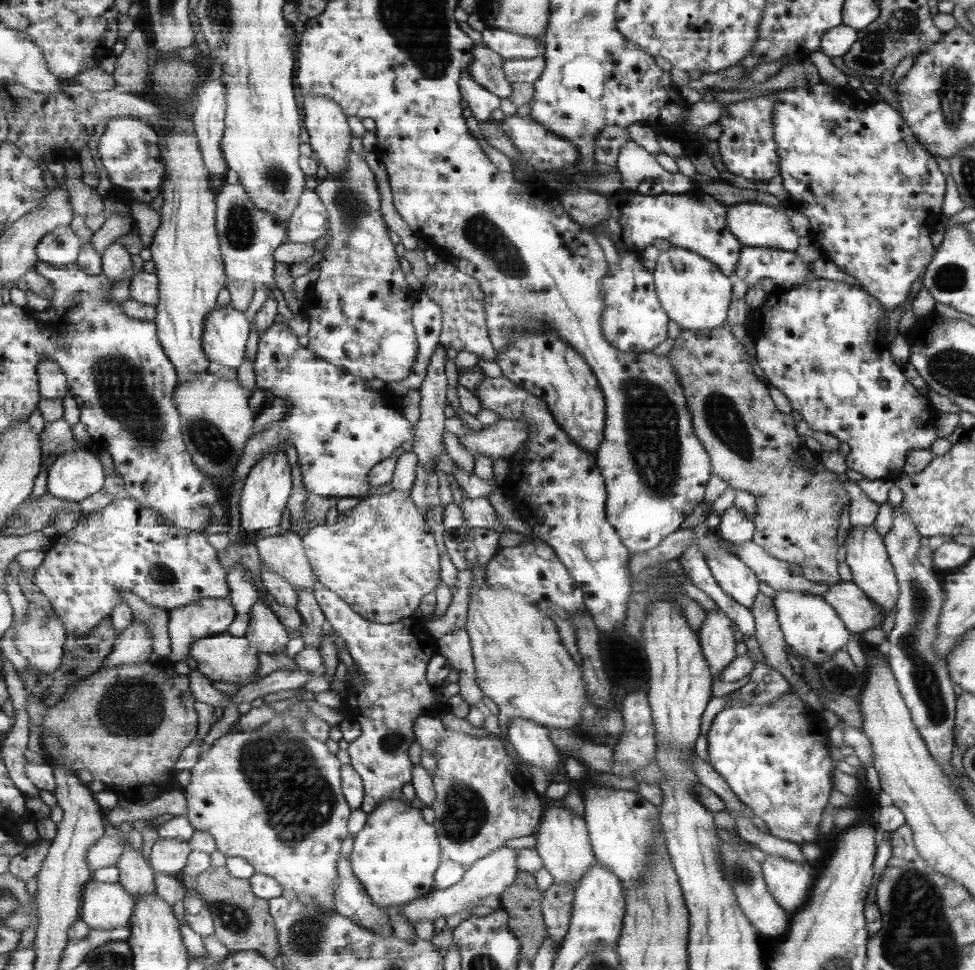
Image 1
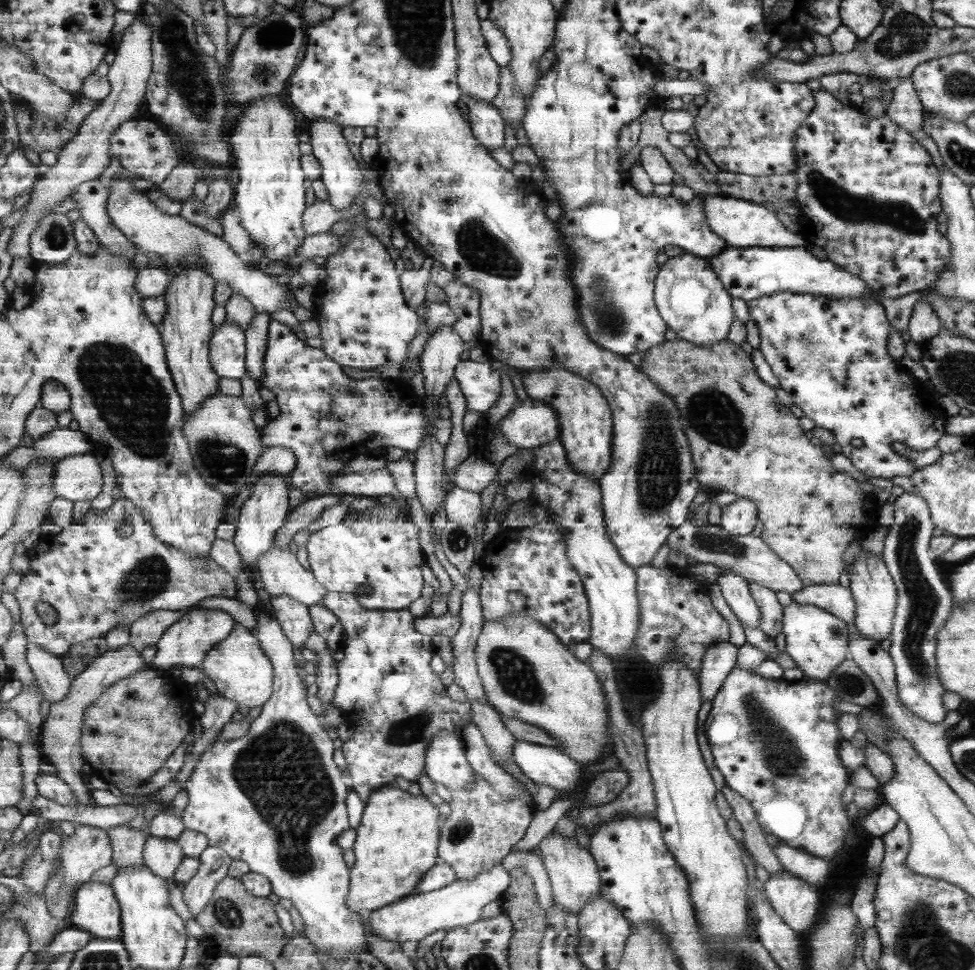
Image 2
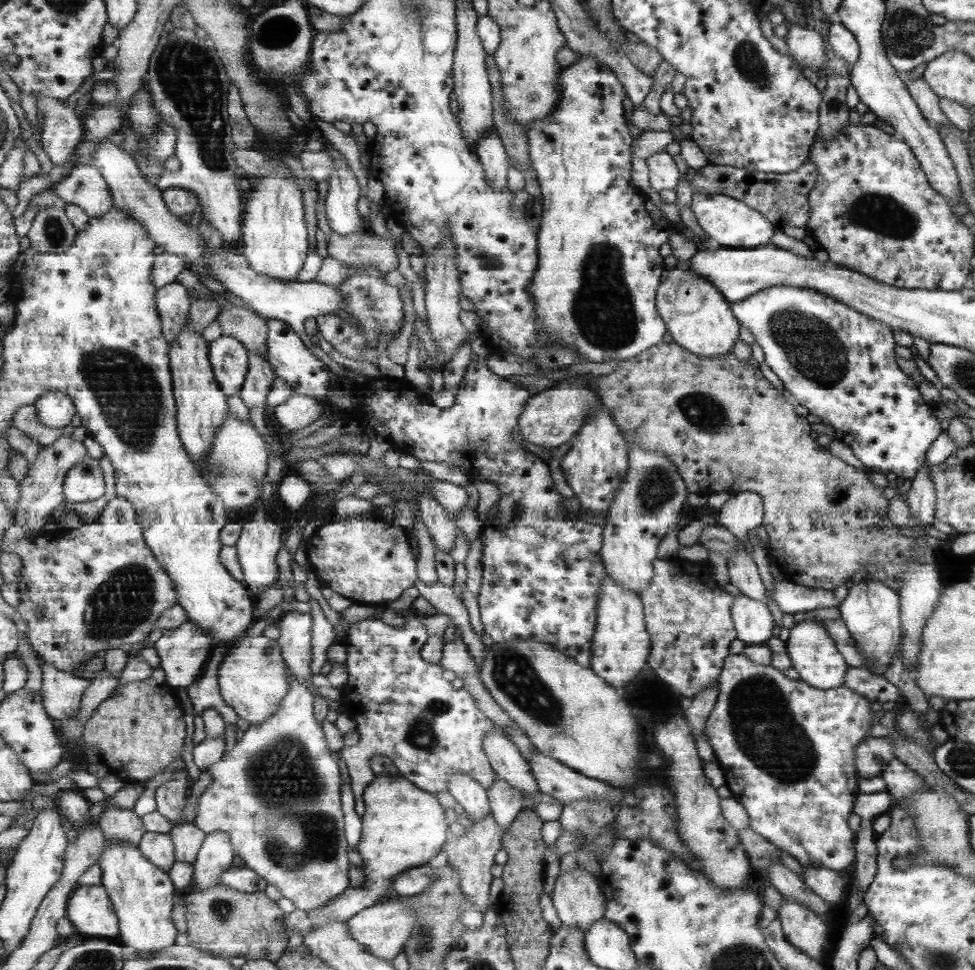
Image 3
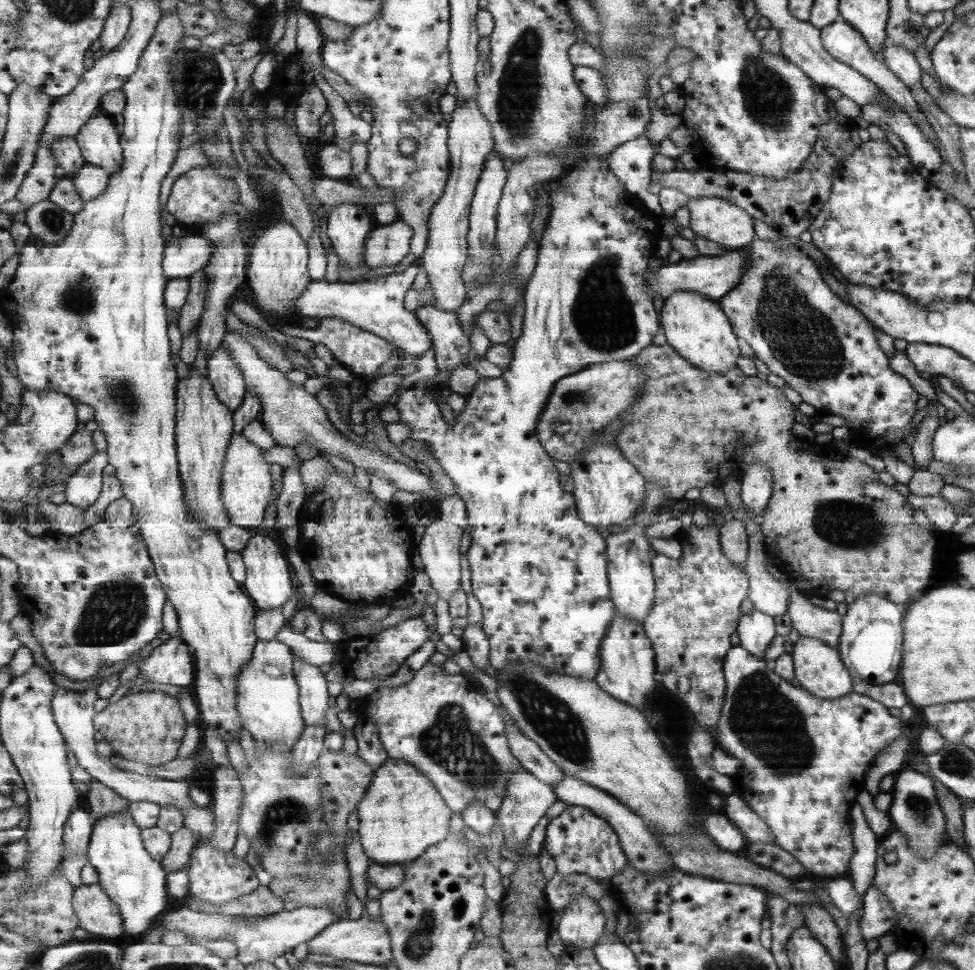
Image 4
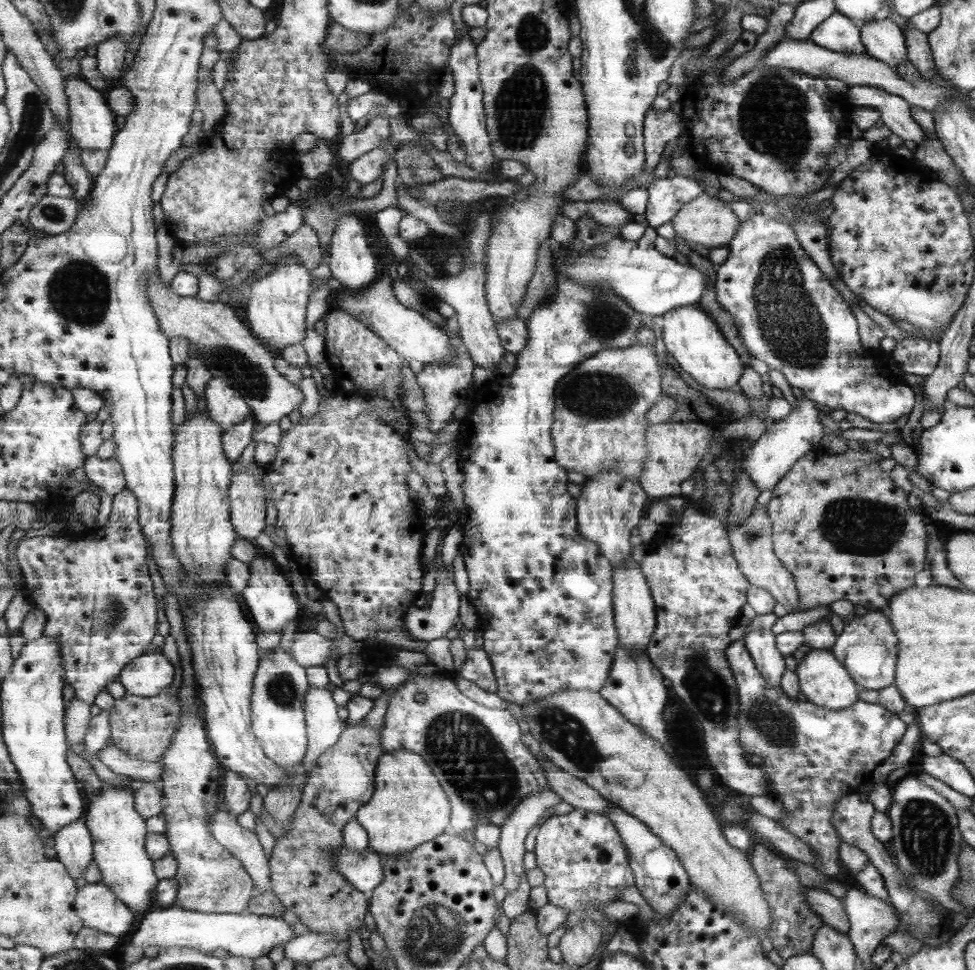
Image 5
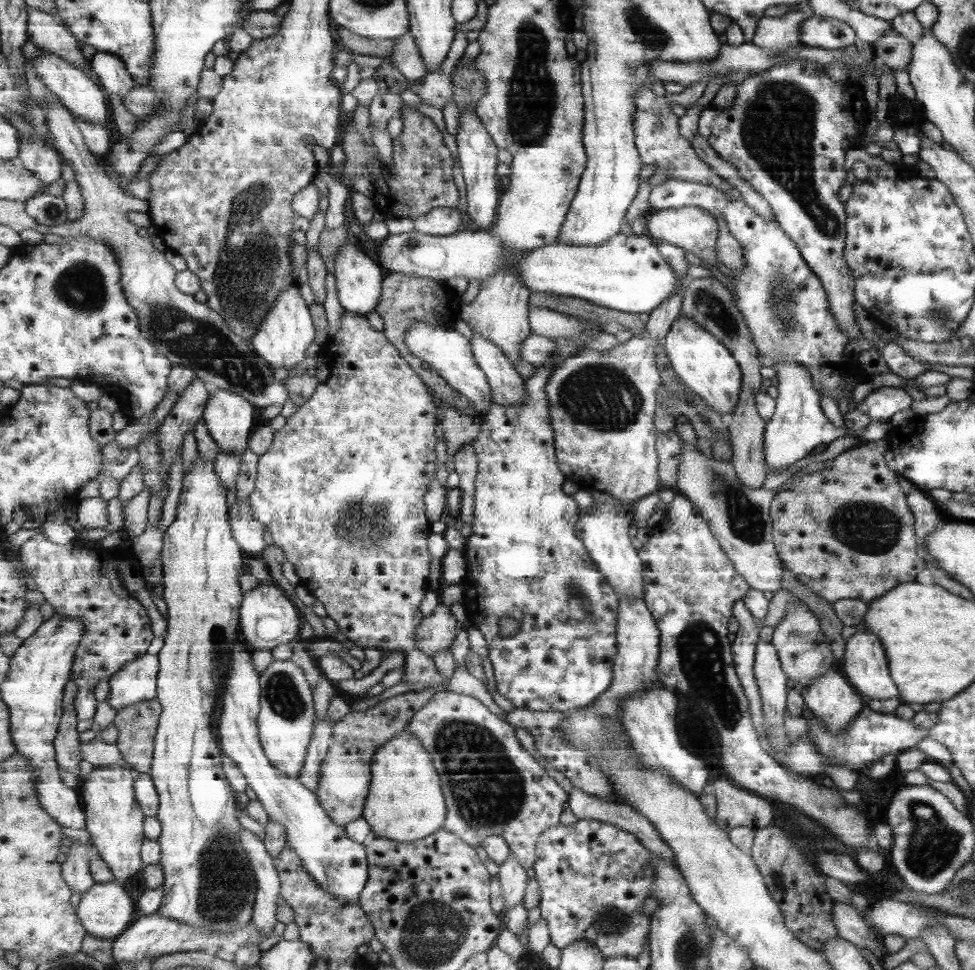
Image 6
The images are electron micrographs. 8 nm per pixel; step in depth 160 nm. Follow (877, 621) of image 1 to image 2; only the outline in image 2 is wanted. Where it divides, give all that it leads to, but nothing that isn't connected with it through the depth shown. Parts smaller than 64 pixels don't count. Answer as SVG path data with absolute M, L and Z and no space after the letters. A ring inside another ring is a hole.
M818 584L801 587L790 594L793 602L812 604L836 615L845 622L852 623L854 602L851 591L839 584Z

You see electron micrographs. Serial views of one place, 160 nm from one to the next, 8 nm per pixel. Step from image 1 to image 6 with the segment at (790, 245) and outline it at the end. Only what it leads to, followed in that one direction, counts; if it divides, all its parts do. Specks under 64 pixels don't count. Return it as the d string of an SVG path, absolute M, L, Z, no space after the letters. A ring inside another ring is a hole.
M685 207L659 210L651 210L647 218L646 234L656 242L669 242L686 252L693 253L699 259L705 261L709 266L717 268L715 258L715 239L717 238L717 225L713 216L705 209L698 207Z

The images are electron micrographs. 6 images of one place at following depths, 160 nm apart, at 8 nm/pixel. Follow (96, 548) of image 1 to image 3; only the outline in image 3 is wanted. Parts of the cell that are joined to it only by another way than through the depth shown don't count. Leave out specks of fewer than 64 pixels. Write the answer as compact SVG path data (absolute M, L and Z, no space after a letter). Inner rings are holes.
M121 496L107 503L97 522L83 524L79 530L49 531L46 535L5 541L2 548L20 554L22 558L23 572L18 582L21 604L18 611L28 624L32 647L43 661L67 673L74 674L84 662L93 660L96 654L114 648L129 649L131 645L147 640L163 612L179 602L176 583L149 548L136 508L129 499Z

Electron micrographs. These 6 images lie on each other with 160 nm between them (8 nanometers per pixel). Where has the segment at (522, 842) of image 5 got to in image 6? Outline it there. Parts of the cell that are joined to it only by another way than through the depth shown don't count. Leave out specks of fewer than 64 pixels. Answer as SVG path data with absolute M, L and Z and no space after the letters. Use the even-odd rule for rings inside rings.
M511 855L505 864L499 866L498 878L502 884L506 908L511 909L524 904L526 890L530 883L527 869L515 855Z

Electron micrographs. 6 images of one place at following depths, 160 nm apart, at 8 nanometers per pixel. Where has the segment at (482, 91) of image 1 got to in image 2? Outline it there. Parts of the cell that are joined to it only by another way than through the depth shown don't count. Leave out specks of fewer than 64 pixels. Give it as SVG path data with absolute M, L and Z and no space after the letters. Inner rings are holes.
M466 94L463 102L467 104L468 120L472 126L472 131L483 146L488 150L497 150L505 146L505 126L506 122L500 110L497 110L492 102L476 100Z

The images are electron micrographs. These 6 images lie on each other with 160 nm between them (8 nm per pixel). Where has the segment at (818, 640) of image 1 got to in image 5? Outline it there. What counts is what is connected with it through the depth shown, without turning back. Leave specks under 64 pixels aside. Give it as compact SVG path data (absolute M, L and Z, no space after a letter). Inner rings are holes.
M809 649L795 668L798 688L809 703L817 704L827 710L848 709L859 701L859 688L848 675L843 664L830 652Z

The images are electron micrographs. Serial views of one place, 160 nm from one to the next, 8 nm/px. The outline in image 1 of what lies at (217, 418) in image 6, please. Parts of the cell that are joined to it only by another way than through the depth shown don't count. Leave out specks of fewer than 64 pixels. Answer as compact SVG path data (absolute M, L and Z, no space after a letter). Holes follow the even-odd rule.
M230 303L224 307L217 305L205 322L204 349L208 354L208 359L210 362L216 362L229 368L239 368L245 362L249 334L251 334L251 324L245 314L240 310L235 310Z

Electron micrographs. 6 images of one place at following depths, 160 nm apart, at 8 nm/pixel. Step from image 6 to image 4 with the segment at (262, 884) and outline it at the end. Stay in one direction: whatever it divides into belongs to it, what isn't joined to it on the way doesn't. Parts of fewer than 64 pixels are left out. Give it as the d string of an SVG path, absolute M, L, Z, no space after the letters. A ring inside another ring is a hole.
M57 687L55 699L53 699L53 712L56 722L60 726L61 733L65 736L68 748L76 756L77 763L95 780L105 783L119 796L130 802L154 802L159 806L177 806L185 815L185 827L193 831L196 840L212 838L215 829L215 813L207 808L199 808L199 805L191 796L193 785L182 778L181 780L167 780L145 776L134 772L127 772L113 764L109 757L99 756L97 750L97 730L95 718L95 702L100 697L99 688L86 691L70 692L67 688Z

